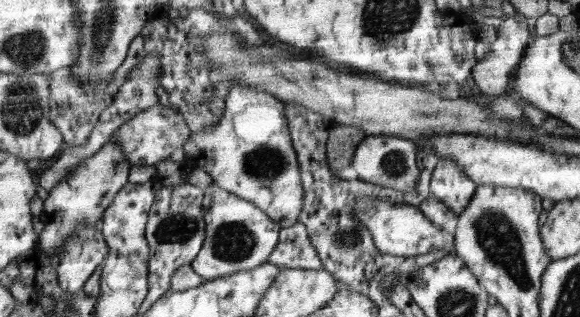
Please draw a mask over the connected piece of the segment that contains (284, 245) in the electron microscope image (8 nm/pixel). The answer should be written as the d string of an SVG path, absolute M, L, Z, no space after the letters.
M297 221L293 226L282 227L279 237L279 243L267 258L269 264L277 265L281 269L324 269L303 223Z

